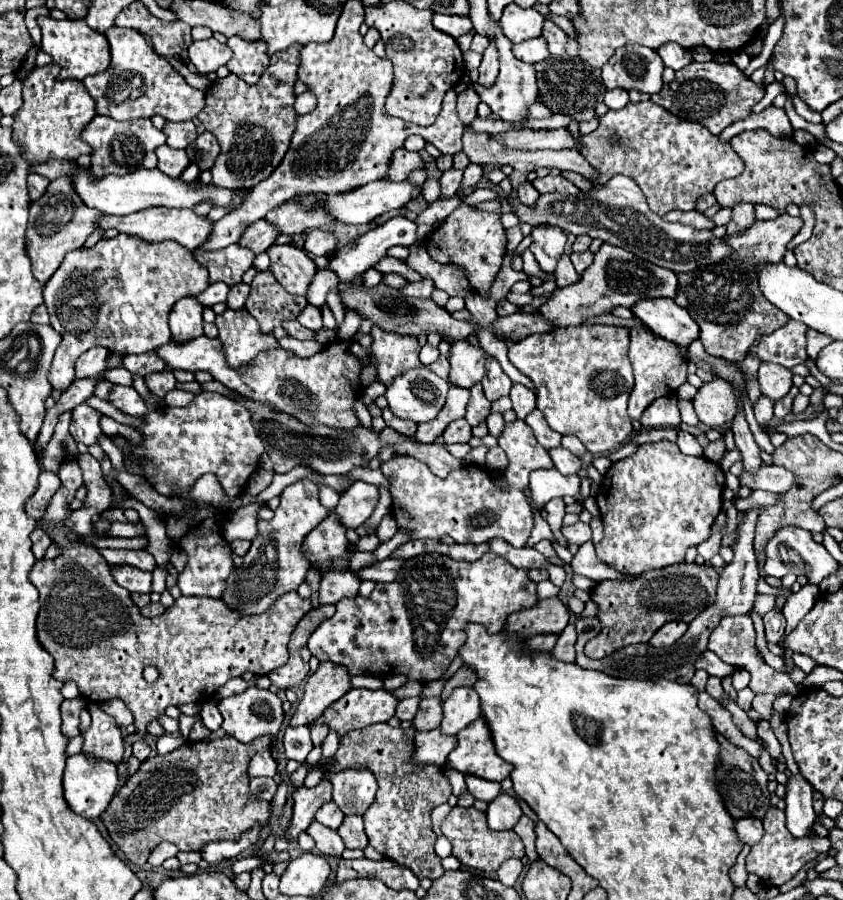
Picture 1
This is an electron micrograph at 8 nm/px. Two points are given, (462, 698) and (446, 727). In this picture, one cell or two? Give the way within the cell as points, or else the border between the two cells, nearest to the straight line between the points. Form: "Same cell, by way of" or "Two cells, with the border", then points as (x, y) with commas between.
Same cell, by way of (447, 728)

